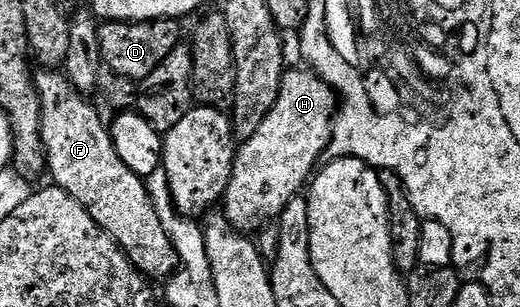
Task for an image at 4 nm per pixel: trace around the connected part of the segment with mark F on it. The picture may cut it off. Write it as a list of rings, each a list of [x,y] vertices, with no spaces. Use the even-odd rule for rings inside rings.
[[[42,69],[40,73],[36,75],[35,85],[41,101],[41,139],[45,145],[47,174],[48,177],[53,177],[50,178],[52,185],[66,190],[79,204],[83,204],[91,220],[95,220],[99,228],[103,228],[113,237],[117,247],[131,260],[131,264],[139,273],[150,280],[171,279],[179,267],[178,256],[167,232],[164,231],[163,224],[160,223],[160,216],[148,194],[146,179],[131,172],[131,168],[127,168],[127,164],[119,160],[119,152],[115,152],[110,127],[97,115],[96,108],[89,103],[90,99],[79,93],[64,73],[46,69]]]

